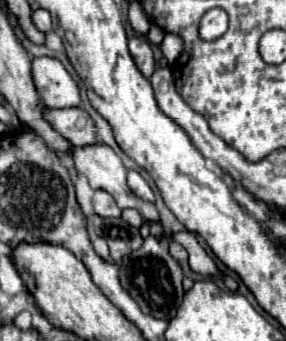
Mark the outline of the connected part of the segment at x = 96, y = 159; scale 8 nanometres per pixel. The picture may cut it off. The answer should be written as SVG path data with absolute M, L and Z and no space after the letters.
M93 143L93 145L83 145L83 147L75 147L75 145L73 145L73 147L69 149L69 155L73 157L73 167L75 167L75 171L77 171L79 175L87 177L87 181L89 181L89 185L91 185L93 189L103 189L103 191L111 193L113 199L117 201L117 205L119 205L121 209L125 209L125 207L137 209L145 221L159 221L159 213L157 213L155 205L153 205L153 203L147 203L147 201L139 201L139 197L135 197L135 195L127 189L127 181L125 181L127 169L123 167L121 159L117 157L117 153L115 153L109 145L105 145L105 143Z

